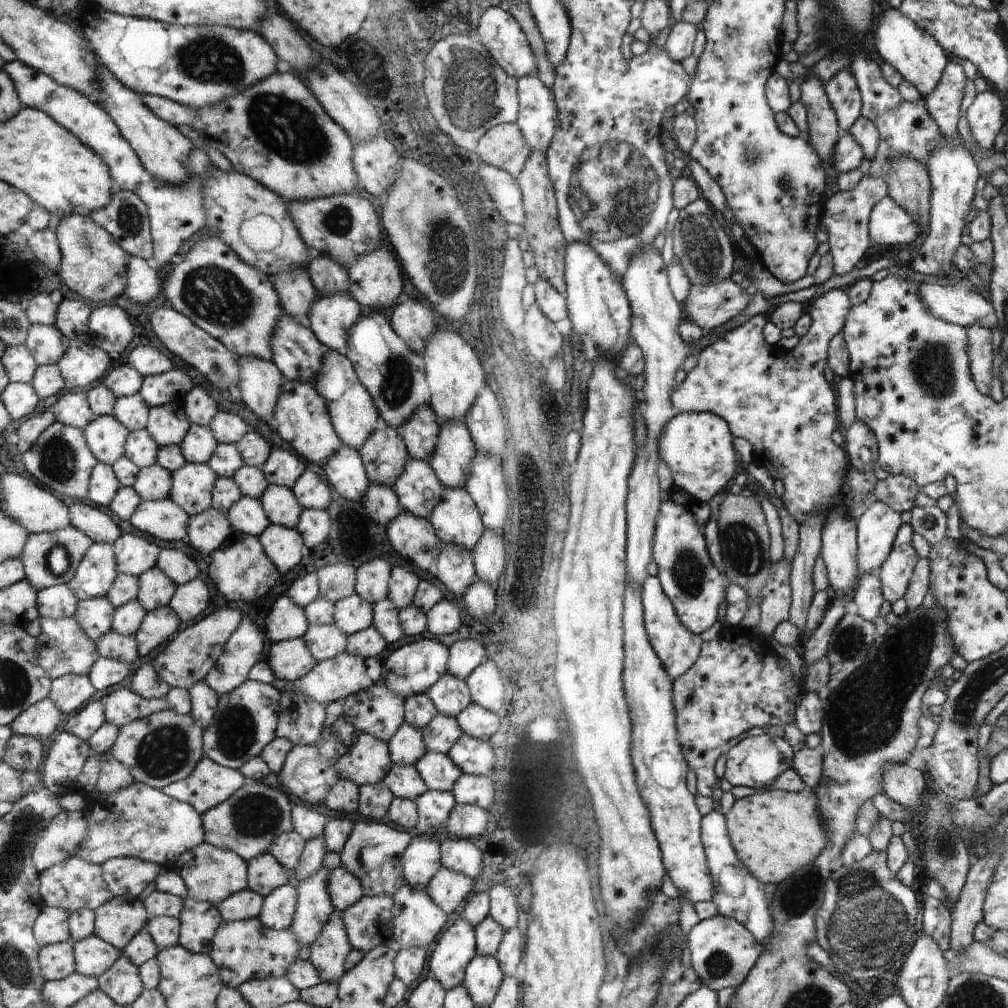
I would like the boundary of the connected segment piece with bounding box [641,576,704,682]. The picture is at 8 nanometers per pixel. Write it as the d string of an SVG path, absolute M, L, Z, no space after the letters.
M649 576L641 589L643 604L643 618L645 630L658 659L662 660L663 667L672 682L683 675L696 663L700 657L701 647L704 644L700 635L691 634L678 619L670 600L664 595L661 583L657 576Z

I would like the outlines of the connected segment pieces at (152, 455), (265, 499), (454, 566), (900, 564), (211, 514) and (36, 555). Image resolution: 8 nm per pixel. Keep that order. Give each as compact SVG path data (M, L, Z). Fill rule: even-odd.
M148 428L132 431L127 443L127 456L141 468L159 463L160 444Z
M272 483L260 500L274 525L291 528L299 525L304 509L290 488Z
M448 544L437 562L436 577L454 596L463 596L475 582L473 554L465 547Z
M903 523L886 561L878 570L883 598L894 603L906 594L908 584L920 559L912 546L914 531L911 523Z
M213 507L191 518L189 537L196 550L212 556L233 532L229 514Z
M70 527L46 533L30 533L21 560L27 572L27 580L40 592L57 585L72 583L79 567L87 558L88 550L95 541L82 530Z

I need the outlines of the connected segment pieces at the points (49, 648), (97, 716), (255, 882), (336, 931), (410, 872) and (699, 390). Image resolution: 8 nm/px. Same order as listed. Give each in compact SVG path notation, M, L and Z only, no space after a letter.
M76 616L62 619L44 617L41 624L43 634L40 637L40 663L51 678L56 680L70 674L90 675L101 655L97 642L87 635Z
M97 701L71 716L65 731L76 734L79 738L89 742L92 736L106 725L107 721L105 705L101 701Z
M265 853L247 861L249 888L263 897L269 896L280 886L293 883L291 872L274 855Z
M335 909L330 914L326 924L323 925L322 931L317 935L316 940L307 947L306 957L310 963L320 970L320 976L323 981L339 982L346 973L344 969L345 959L353 949L347 934L344 914L342 911Z
M414 835L403 855L403 874L415 889L426 889L441 868L439 843L431 837Z
M845 288L830 290L830 292L816 297L809 313L812 319L811 328L806 332L804 337L799 338L799 344L794 349L783 348L780 342L774 345L768 344L763 338L763 327L765 326L767 315L761 313L754 316L741 326L726 331L723 337L716 339L713 343L702 349L697 355L697 364L694 366L694 369L687 373L688 375L684 378L682 384L675 384L669 395L669 402L678 413L704 412L719 415L735 431L736 437L744 438L744 440L747 440L752 445L752 449L756 455L756 464L765 467L773 481L782 480L784 483L786 492L781 496L781 500L784 503L785 510L789 513L789 516L794 518L794 521L799 527L802 527L811 515L822 514L828 516L830 511L844 500L846 496L844 486L848 486L849 471L853 468L847 447L844 444L840 445L840 442L836 442L836 431L842 431L844 429L844 414L840 414L840 390L838 390L838 385L835 381L832 382L832 378L828 378L831 343L834 341L836 335L842 333L851 306L850 296L848 296Z

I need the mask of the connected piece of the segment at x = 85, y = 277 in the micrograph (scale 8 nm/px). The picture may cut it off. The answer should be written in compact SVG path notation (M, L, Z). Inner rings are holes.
M71 215L62 218L56 232L63 253L60 274L67 288L88 300L103 301L126 293L128 266L133 256L106 228L99 226L91 215Z

